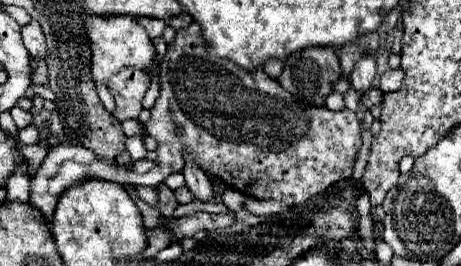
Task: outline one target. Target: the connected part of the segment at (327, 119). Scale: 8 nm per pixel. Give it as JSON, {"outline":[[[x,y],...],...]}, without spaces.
{"outline":[[[196,21],[190,23],[186,29],[178,29],[174,41],[168,45],[168,51],[160,67],[162,91],[160,91],[156,105],[150,109],[152,119],[146,123],[148,135],[156,137],[158,141],[170,139],[170,143],[158,145],[156,149],[158,161],[154,163],[136,161],[130,167],[114,167],[114,165],[108,165],[104,159],[100,159],[90,149],[84,149],[80,145],[78,147],[58,145],[50,149],[42,167],[30,181],[30,205],[40,209],[46,221],[52,219],[58,195],[66,191],[68,187],[78,185],[78,181],[84,181],[88,177],[98,177],[106,181],[116,181],[120,185],[158,187],[170,173],[182,171],[184,151],[192,151],[200,167],[206,173],[212,173],[220,181],[228,183],[230,189],[236,189],[256,199],[284,201],[288,205],[300,205],[308,197],[324,193],[330,185],[344,181],[352,175],[354,157],[362,145],[360,121],[354,111],[346,107],[340,111],[330,111],[326,107],[306,105],[294,99],[288,91],[284,91],[284,87],[280,87],[278,81],[270,79],[262,67],[256,67],[254,71],[246,71],[228,59],[210,55],[200,31],[202,29]]]}

